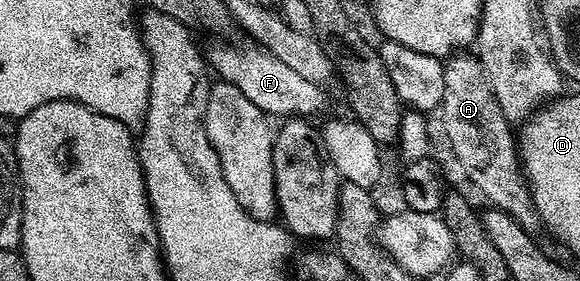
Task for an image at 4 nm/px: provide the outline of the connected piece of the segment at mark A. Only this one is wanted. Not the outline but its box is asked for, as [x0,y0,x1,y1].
[441,53,541,233]

